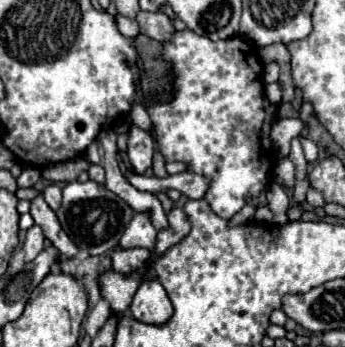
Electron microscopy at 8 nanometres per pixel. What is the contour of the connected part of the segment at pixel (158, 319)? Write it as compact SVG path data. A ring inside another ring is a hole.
M143 280L129 306L135 320L161 326L173 316L171 300L159 280Z

